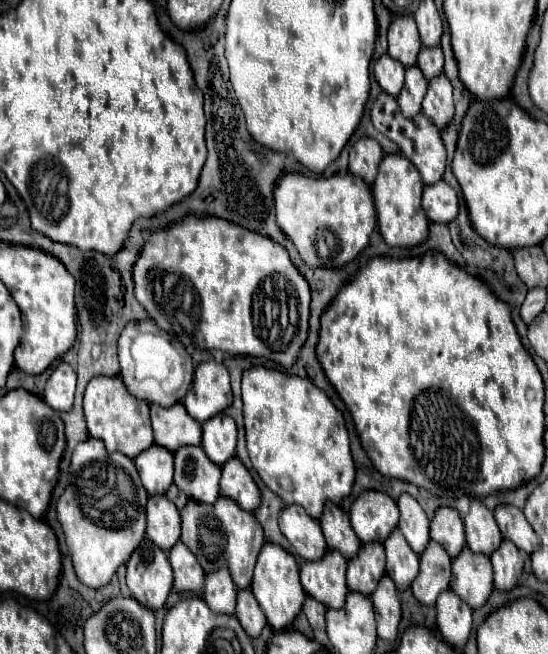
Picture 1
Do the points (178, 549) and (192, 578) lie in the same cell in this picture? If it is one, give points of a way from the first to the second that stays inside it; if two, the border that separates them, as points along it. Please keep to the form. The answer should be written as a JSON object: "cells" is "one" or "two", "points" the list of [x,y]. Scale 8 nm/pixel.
{"cells":"one","points":[[185,564]]}

